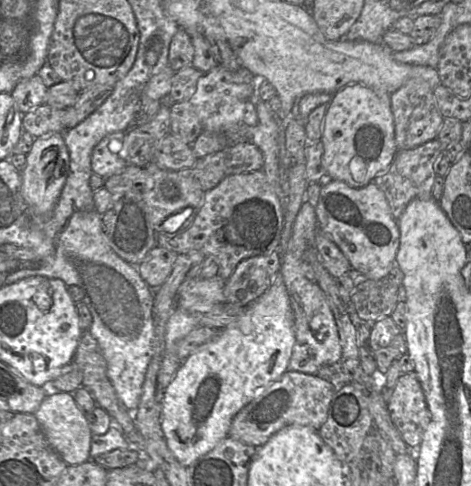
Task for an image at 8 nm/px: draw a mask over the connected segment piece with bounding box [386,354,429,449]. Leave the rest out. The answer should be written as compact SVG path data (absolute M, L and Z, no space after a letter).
M408 354L400 358L402 374L387 401L387 409L402 439L413 449L422 442L429 423L429 410L424 392Z

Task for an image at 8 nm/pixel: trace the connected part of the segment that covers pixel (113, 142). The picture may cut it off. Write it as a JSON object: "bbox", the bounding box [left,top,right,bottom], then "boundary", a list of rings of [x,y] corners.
{"bbox":[91,132,128,178],"boundary":[[[125,132],[105,136],[93,149],[91,167],[94,174],[103,178],[120,173],[128,164],[121,156]]]}

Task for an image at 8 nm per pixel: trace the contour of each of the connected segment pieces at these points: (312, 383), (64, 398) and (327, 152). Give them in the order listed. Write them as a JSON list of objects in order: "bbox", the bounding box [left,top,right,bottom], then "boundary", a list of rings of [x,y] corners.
[{"bbox":[228,371,335,447],"boundary":[[[286,371],[266,390],[246,404],[233,417],[228,436],[261,447],[279,430],[290,425],[319,429],[326,421],[335,393],[333,385],[315,374]]]},{"bbox":[35,392,93,465],"boundary":[[[70,392],[48,394],[35,415],[48,443],[67,465],[77,465],[90,460],[93,434],[88,426],[86,414]]]},{"bbox":[320,84,398,188],"boundary":[[[348,84],[339,89],[328,103],[320,139],[324,145],[323,165],[329,177],[354,188],[363,188],[391,165],[398,147],[395,140],[391,95],[363,84]]]}]

